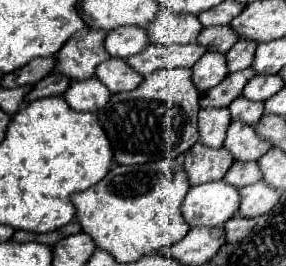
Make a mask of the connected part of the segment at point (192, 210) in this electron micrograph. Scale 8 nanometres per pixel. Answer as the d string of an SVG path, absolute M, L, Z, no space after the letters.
M220 180L192 186L182 204L182 214L194 226L220 226L240 208L238 188Z

